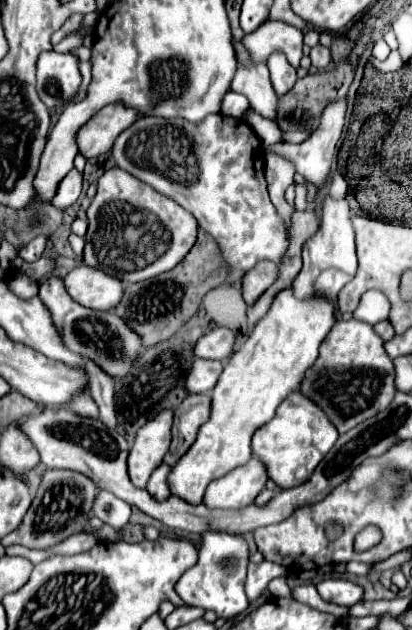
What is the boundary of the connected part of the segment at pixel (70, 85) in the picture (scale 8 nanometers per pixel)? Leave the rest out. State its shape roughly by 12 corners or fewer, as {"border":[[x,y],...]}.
{"border":[[43,51],[37,95],[47,107],[67,101],[81,75],[71,53]]}

